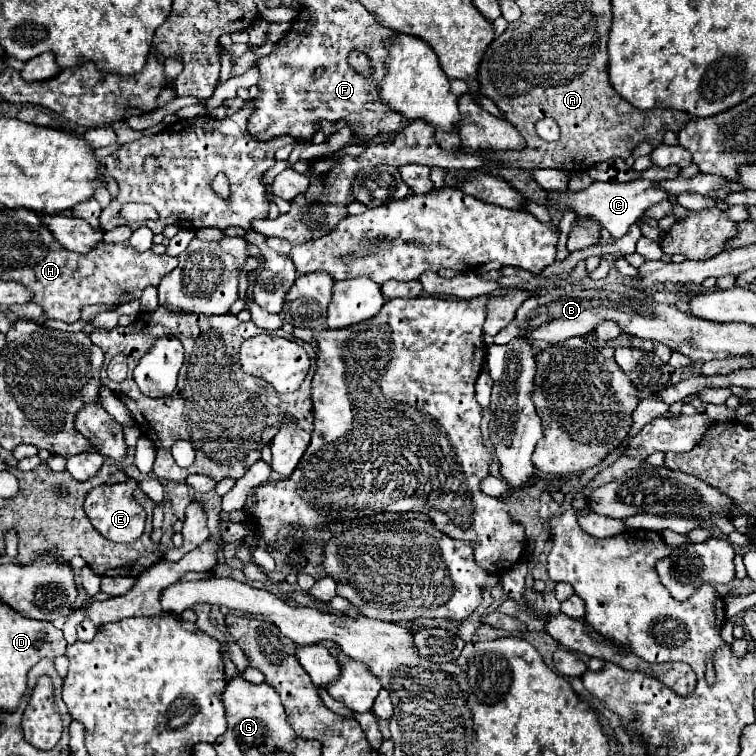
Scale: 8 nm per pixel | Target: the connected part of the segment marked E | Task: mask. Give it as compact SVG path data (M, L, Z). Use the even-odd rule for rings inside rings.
M127 479L125 483L117 483L117 485L93 487L85 495L85 503L83 503L85 515L105 539L115 543L131 543L141 537L145 527L145 509L133 499L133 491L137 489L137 485L139 483L135 479Z

